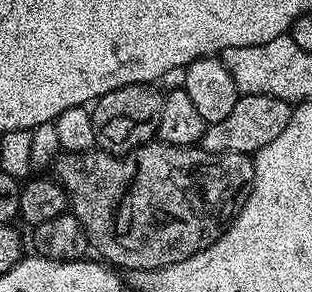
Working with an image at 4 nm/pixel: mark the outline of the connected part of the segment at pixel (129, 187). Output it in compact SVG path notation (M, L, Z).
M160 141L144 143L142 147L129 151L126 155L109 155L106 151L100 149L61 153L56 158L56 169L55 178L61 184L61 188L64 189L65 196L69 198L68 210L78 219L82 226L83 233L86 234L88 246L93 251L97 250L102 255L98 256L106 264L112 265L117 269L126 267L126 272L129 273L135 271L154 271L160 267L171 265L175 261L183 261L187 257L191 257L195 253L207 249L207 245L214 243L229 228L234 217L241 212L243 205L247 201L247 197L253 191L253 178L255 177L253 160L248 154L243 152L207 152L197 147L173 147L170 143L162 143Z

